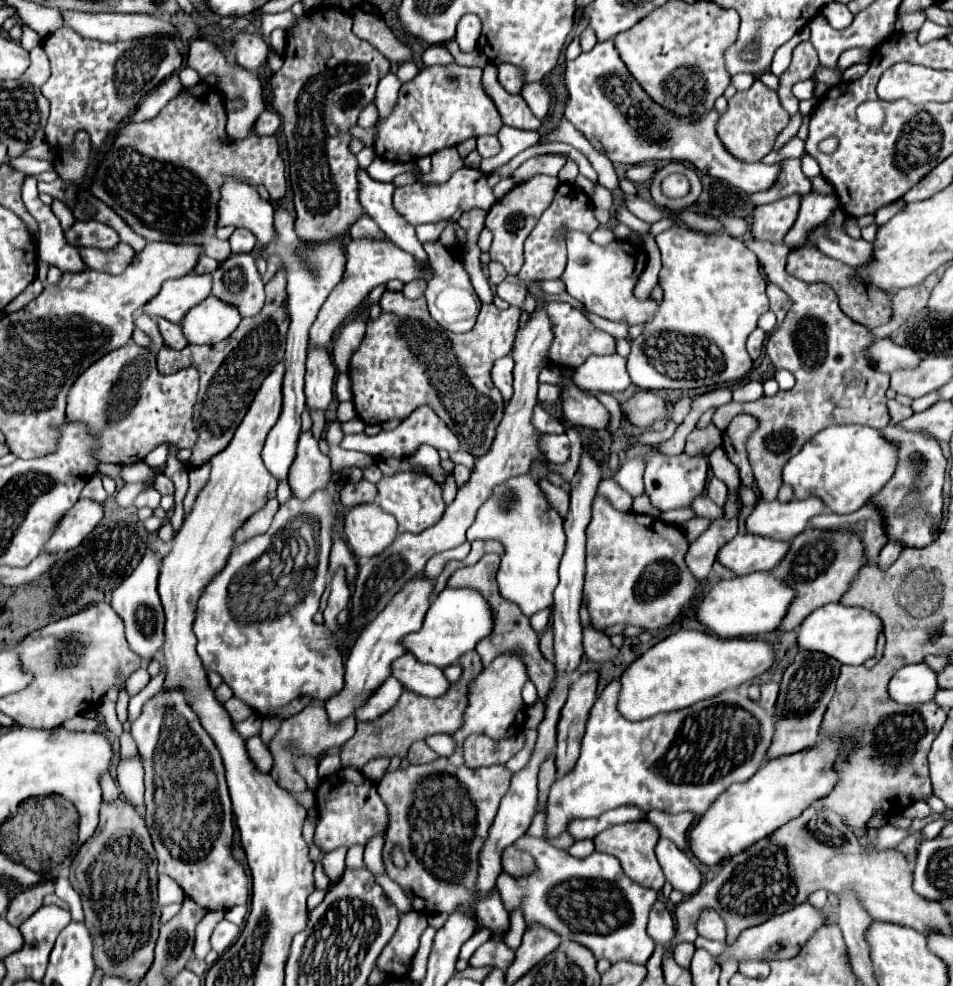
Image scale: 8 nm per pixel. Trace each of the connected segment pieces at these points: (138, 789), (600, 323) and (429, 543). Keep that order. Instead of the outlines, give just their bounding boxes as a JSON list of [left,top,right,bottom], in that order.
[[117,757,143,805],[587,313,629,339],[351,301,553,637]]

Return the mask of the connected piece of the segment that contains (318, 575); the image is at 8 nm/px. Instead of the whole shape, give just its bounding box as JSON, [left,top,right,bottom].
[193,419,377,713]

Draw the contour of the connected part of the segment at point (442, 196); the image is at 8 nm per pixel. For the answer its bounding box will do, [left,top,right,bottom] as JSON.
[395,167,497,225]

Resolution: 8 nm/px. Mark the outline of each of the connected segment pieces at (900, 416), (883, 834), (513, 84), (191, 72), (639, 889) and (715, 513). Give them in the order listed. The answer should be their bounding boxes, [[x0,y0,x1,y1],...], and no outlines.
[[889,399,913,423],[875,827,911,849],[497,63,523,93],[179,67,201,85],[497,805,657,965],[691,495,723,519]]

